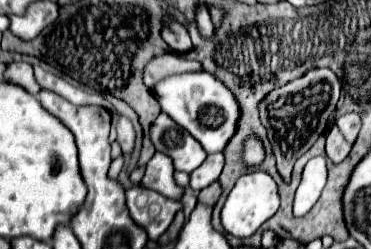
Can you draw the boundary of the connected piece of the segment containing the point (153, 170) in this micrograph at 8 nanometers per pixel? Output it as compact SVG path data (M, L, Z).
M156 153L146 165L146 175L142 179L142 185L162 193L164 197L178 199L182 195L182 187L178 187L174 183L172 173L174 173L172 159L168 155L164 155L164 153Z

